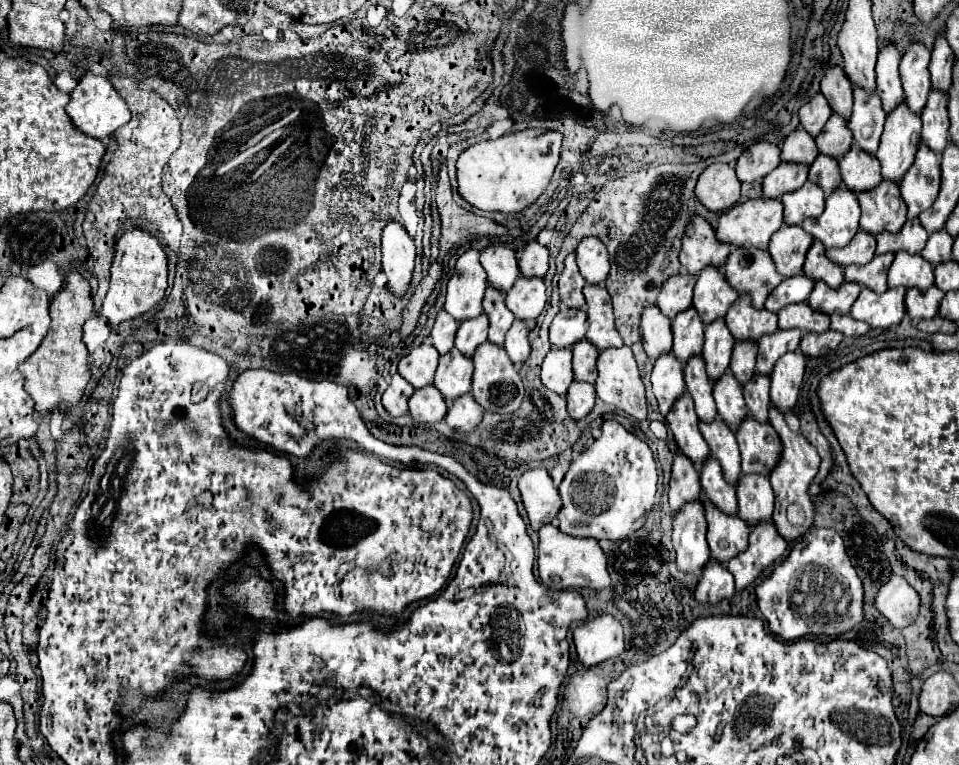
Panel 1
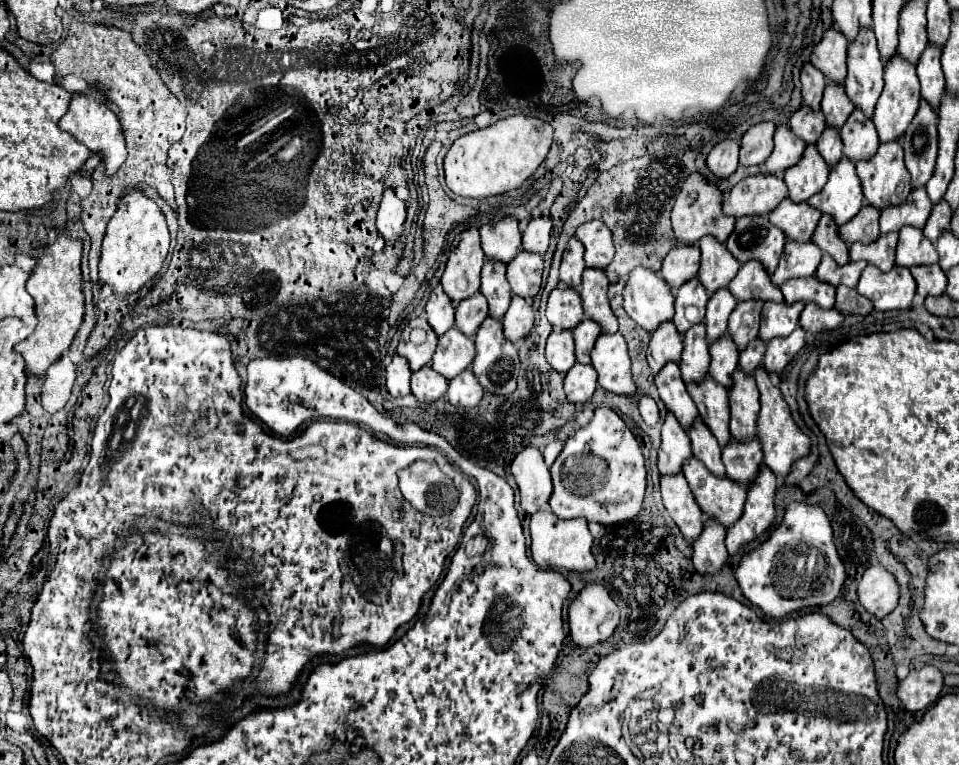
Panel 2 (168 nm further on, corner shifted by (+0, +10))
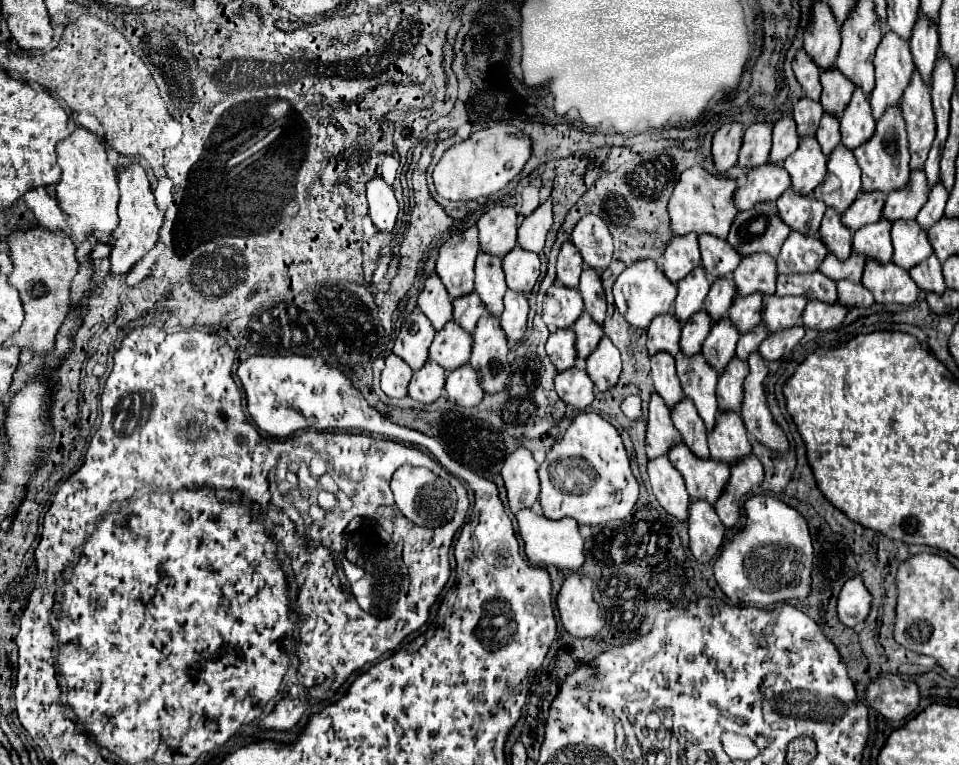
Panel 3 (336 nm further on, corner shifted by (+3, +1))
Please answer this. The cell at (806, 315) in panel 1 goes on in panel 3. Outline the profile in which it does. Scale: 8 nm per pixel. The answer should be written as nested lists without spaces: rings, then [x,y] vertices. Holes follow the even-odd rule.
[[[806,273],[806,275],[778,275],[778,297],[800,295],[816,301],[824,301],[828,305],[836,303],[836,283],[822,273]]]

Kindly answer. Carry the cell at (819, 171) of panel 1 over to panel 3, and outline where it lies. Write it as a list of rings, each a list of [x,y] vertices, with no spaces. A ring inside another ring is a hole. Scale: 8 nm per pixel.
[[[822,117],[820,121],[820,127],[818,127],[818,133],[816,133],[816,139],[822,147],[822,153],[828,157],[838,145],[840,145],[840,129],[838,129],[838,119],[836,117]]]

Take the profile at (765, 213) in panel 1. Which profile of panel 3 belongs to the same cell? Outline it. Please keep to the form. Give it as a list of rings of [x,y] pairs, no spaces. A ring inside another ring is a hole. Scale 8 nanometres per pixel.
[[[766,163],[748,173],[746,183],[734,193],[734,205],[738,211],[746,211],[762,201],[776,203],[786,189],[790,189],[790,177],[786,177],[786,171],[780,165]]]

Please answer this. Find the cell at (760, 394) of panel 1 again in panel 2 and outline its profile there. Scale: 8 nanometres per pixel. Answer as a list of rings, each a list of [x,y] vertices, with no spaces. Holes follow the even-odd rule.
[[[761,338],[753,340],[753,344],[747,344],[747,346],[739,352],[739,366],[741,366],[741,370],[747,372],[747,374],[753,374],[755,368],[757,368],[757,366],[761,364],[761,360],[763,360],[765,348],[767,348],[767,344],[765,344]]]

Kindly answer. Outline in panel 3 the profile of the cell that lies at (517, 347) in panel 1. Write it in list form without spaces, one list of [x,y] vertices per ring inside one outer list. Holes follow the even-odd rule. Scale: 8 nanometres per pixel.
[[[506,293],[504,297],[504,313],[500,317],[500,325],[508,337],[508,341],[520,341],[526,333],[526,317],[528,317],[528,301],[518,297],[518,293]]]

